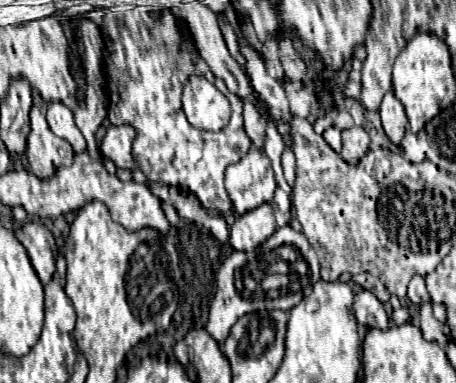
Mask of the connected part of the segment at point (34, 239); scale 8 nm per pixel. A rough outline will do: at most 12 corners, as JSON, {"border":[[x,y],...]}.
{"border":[[24,223],[24,245],[42,285],[56,271],[52,233],[42,223]]}

